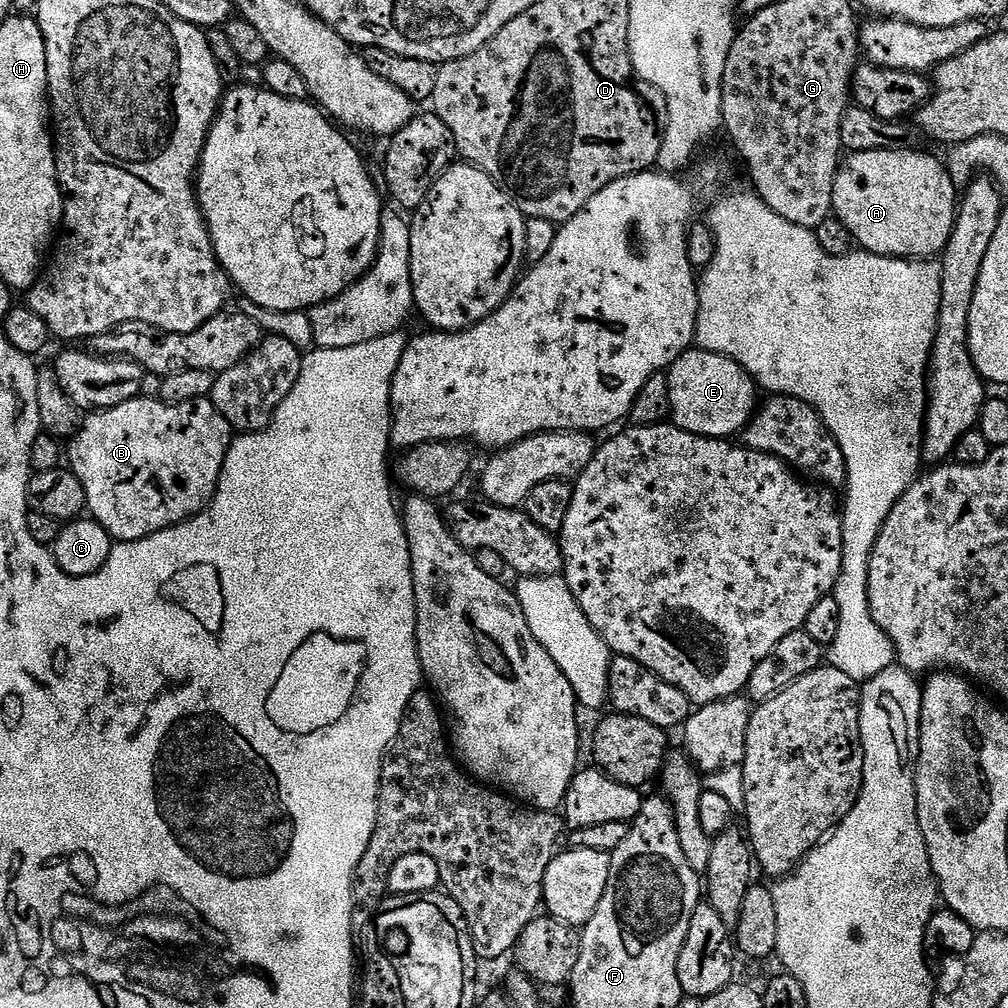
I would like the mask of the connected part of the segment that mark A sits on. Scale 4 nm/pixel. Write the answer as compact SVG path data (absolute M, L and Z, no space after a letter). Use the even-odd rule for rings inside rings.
M903 148L902 150L866 150L865 152L854 152L843 157L842 163L836 169L834 178L834 198L832 199L832 210L835 219L841 220L850 230L853 241L863 251L873 252L875 256L899 256L901 258L936 258L944 251L945 244L950 242L952 231L956 225L956 214L958 211L958 185L952 181L952 175L948 172L945 161L936 156L931 156L928 152L920 152L916 148ZM932 216L940 216L940 240L932 244Z

